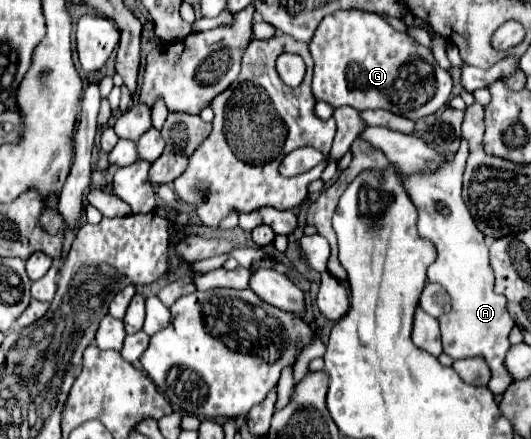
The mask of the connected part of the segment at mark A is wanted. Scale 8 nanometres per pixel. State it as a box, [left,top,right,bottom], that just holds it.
[404,138,514,392]

